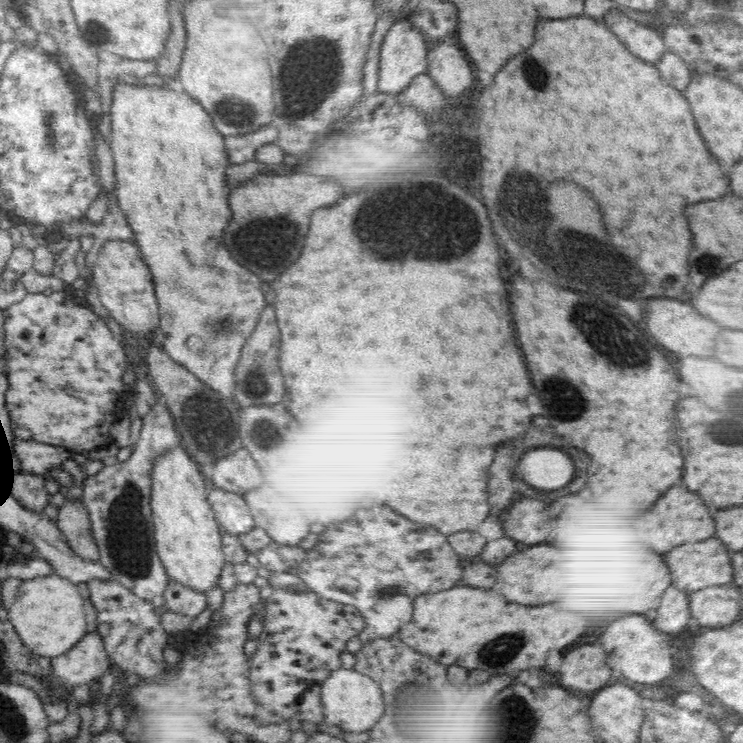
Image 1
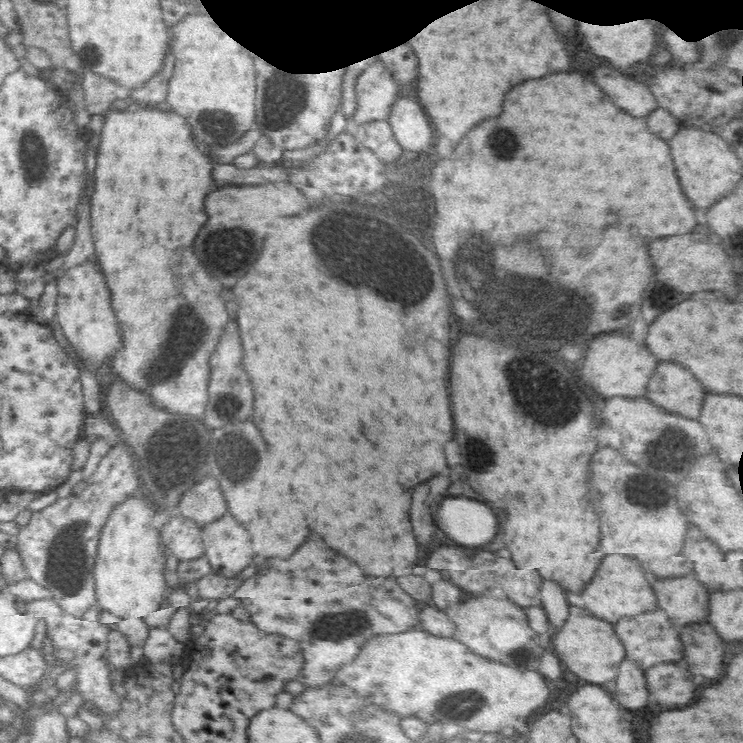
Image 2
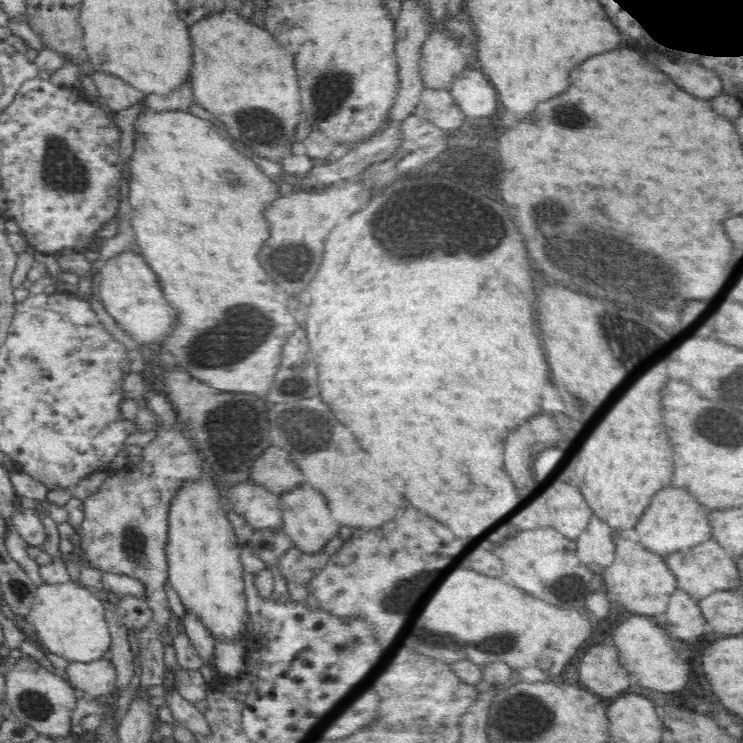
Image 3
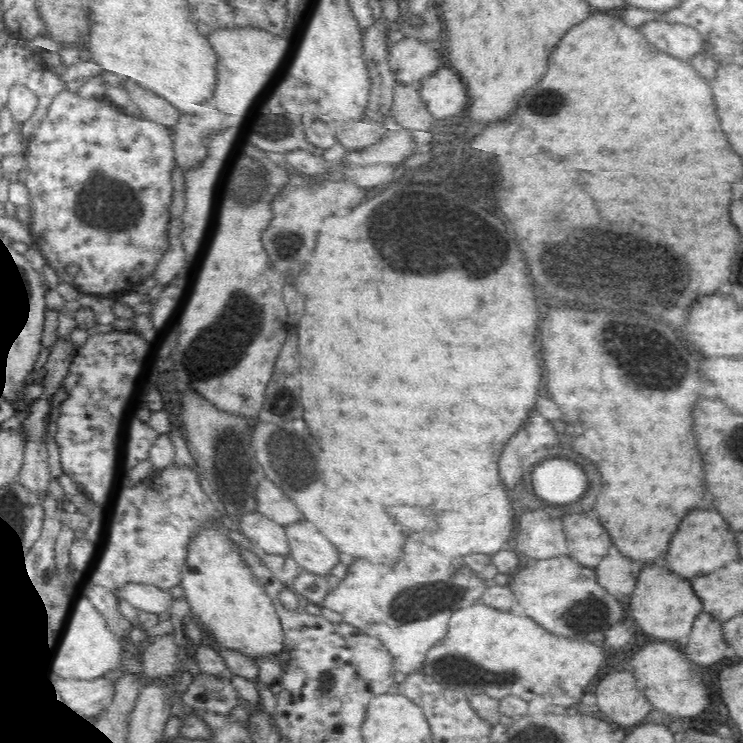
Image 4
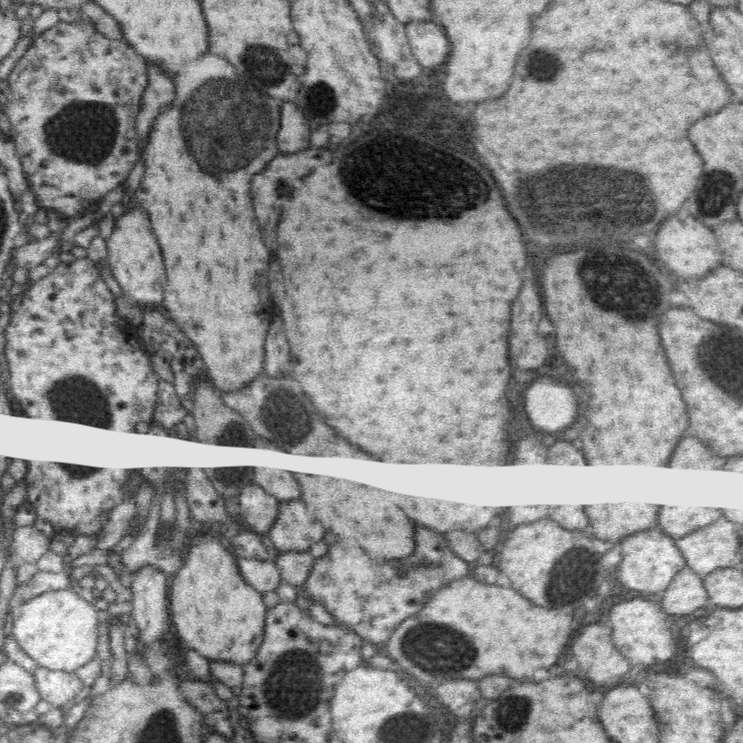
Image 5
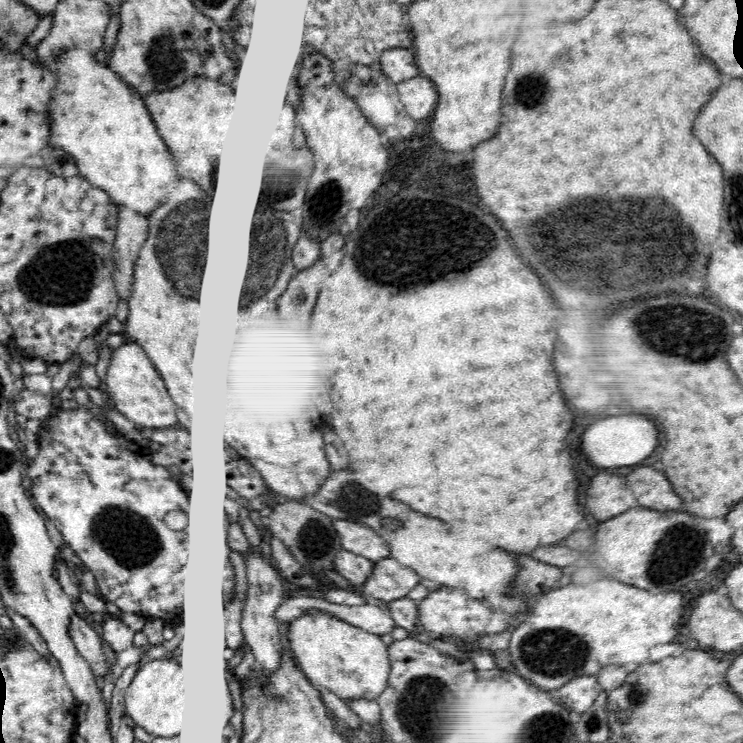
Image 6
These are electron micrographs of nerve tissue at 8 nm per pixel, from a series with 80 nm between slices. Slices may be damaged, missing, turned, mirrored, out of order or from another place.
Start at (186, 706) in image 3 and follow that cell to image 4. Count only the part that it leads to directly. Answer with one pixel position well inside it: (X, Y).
(230, 736)

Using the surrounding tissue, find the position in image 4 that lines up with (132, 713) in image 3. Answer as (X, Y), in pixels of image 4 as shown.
(133, 721)

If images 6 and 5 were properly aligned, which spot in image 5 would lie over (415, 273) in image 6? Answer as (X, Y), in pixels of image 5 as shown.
(410, 209)

